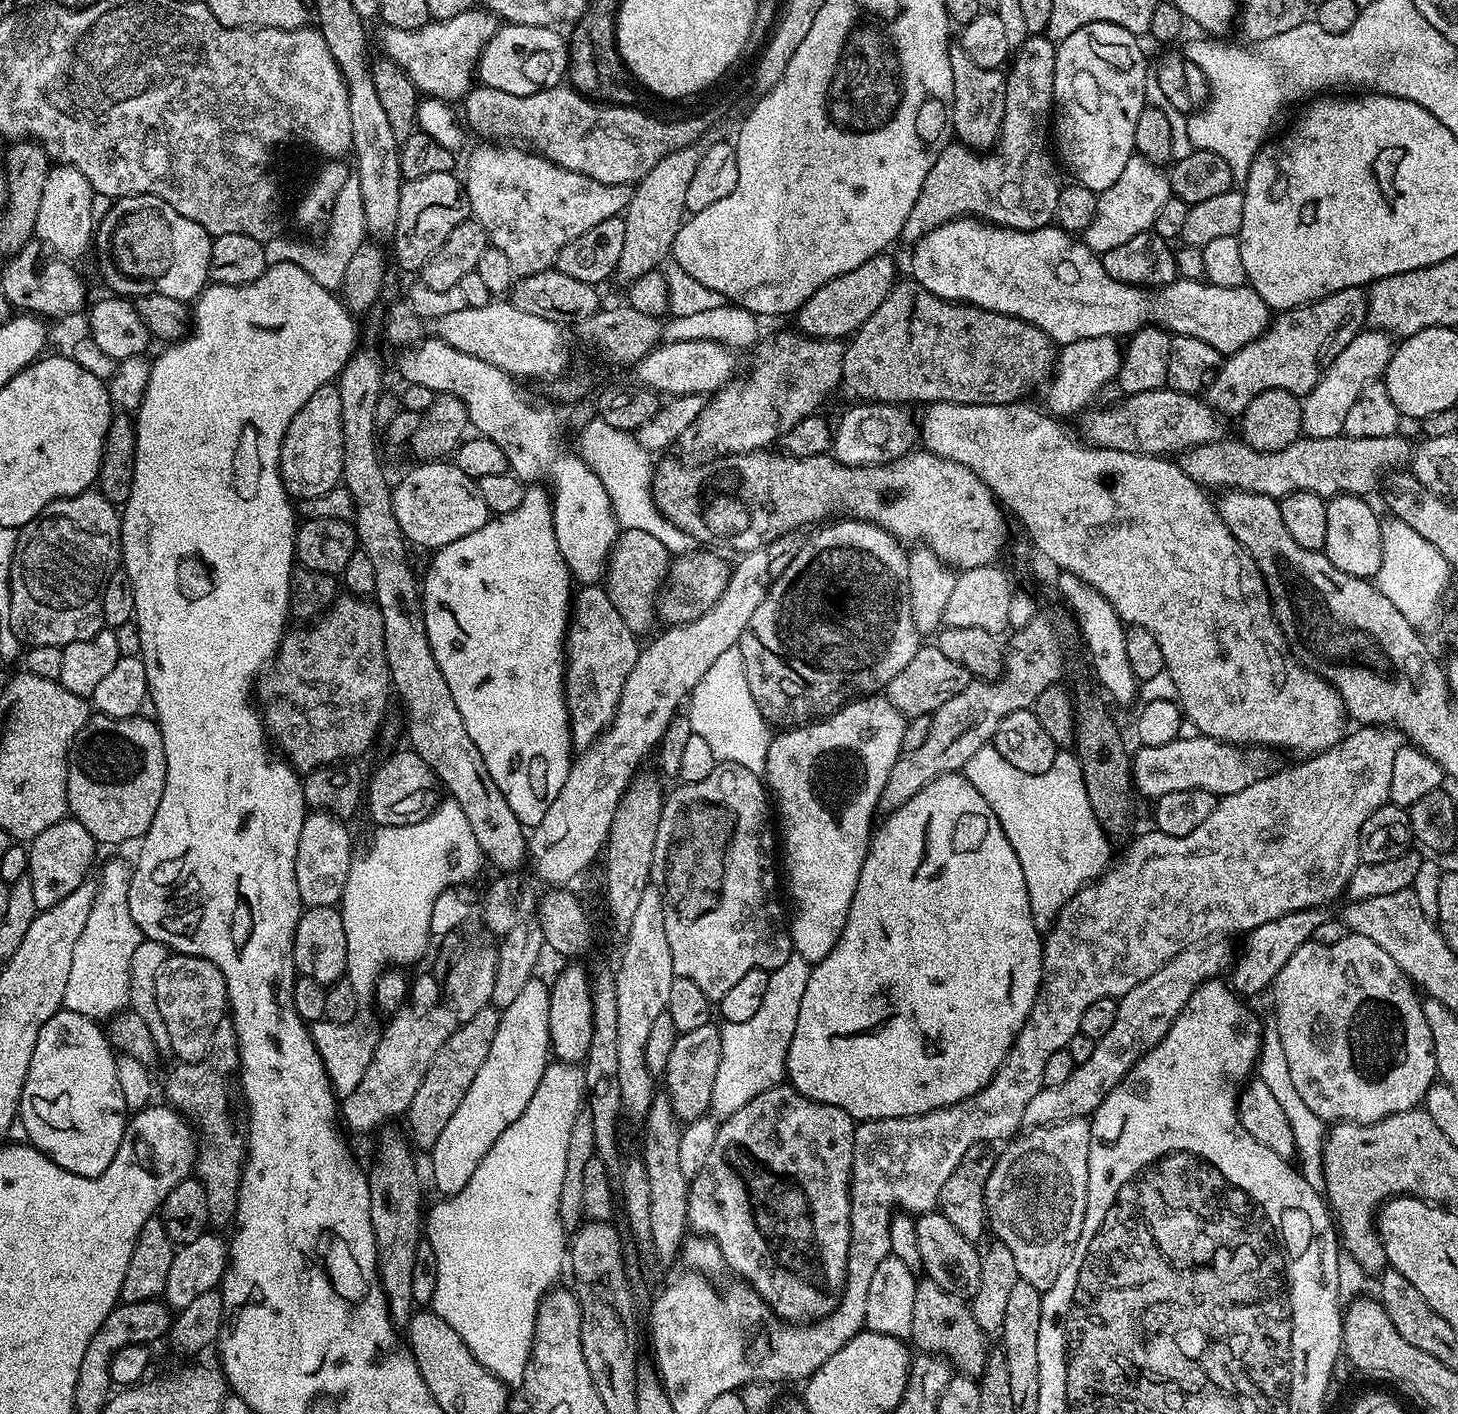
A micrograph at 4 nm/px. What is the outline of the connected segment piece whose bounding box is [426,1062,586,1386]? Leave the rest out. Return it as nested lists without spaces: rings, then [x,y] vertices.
[[[563,1062],[549,1063],[548,1069],[542,1074],[542,1082],[538,1082],[538,1090],[534,1090],[534,1098],[530,1098],[530,1103],[526,1105],[526,1110],[522,1110],[522,1118],[506,1130],[502,1130],[498,1142],[490,1146],[486,1158],[478,1162],[478,1170],[474,1170],[474,1175],[470,1177],[470,1182],[458,1190],[458,1194],[447,1198],[437,1199],[437,1204],[426,1212],[426,1238],[430,1246],[434,1246],[434,1258],[438,1258],[438,1286],[434,1290],[434,1298],[430,1305],[431,1311],[437,1312],[443,1320],[450,1322],[454,1330],[466,1342],[468,1349],[482,1362],[484,1366],[492,1371],[494,1375],[506,1386],[523,1385],[524,1371],[529,1360],[532,1359],[532,1339],[536,1329],[536,1315],[540,1300],[557,1283],[560,1276],[560,1267],[566,1264],[566,1233],[562,1222],[558,1218],[558,1197],[562,1191],[562,1177],[566,1171],[566,1149],[570,1142],[570,1130],[578,1118],[578,1114],[585,1107],[586,1093],[584,1091],[584,1069],[580,1064],[565,1064]]]

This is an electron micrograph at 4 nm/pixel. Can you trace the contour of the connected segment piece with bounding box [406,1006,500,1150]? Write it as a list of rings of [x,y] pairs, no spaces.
[[[495,1007],[478,1010],[478,1014],[474,1014],[466,1026],[450,1034],[442,1050],[434,1054],[434,1062],[430,1062],[430,1070],[426,1070],[426,1078],[422,1078],[422,1086],[418,1086],[414,1102],[410,1102],[406,1113],[408,1128],[413,1132],[410,1138],[414,1144],[416,1142],[417,1149],[431,1150],[434,1142],[438,1142],[438,1134],[442,1134],[446,1122],[450,1122],[454,1110],[458,1110],[462,1098],[466,1098],[466,1090],[470,1090],[470,1082],[474,1082],[482,1062],[486,1062],[486,1054],[490,1054],[490,1045],[494,1043],[499,1021],[500,1012]]]

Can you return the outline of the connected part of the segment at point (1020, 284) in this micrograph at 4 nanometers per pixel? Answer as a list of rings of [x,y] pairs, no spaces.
[[[961,218],[940,224],[934,230],[927,232],[922,239],[915,241],[911,245],[911,248],[911,279],[921,284],[926,290],[930,290],[930,294],[957,304],[973,304],[974,307],[981,308],[982,310],[990,310],[991,312],[1006,314],[1007,316],[1013,316],[1019,320],[1030,322],[1034,326],[1038,326],[1038,330],[1045,332],[1051,340],[1060,346],[1069,344],[1070,342],[1082,342],[1082,338],[1102,338],[1103,336],[1128,338],[1140,328],[1155,326],[1177,336],[1189,336],[1190,338],[1198,338],[1201,342],[1210,342],[1210,346],[1214,346],[1214,350],[1218,350],[1222,354],[1231,354],[1242,350],[1242,346],[1254,342],[1268,329],[1270,323],[1268,303],[1248,284],[1243,284],[1242,286],[1214,286],[1204,280],[1186,280],[1183,278],[1178,278],[1173,284],[1166,284],[1157,287],[1155,290],[1149,290],[1147,287],[1137,286],[1135,284],[1120,284],[1114,278],[1110,278],[1110,274],[1106,274],[1103,259],[1097,253],[1091,252],[1084,244],[1083,239],[1077,238],[1071,232],[1064,231],[1059,226],[1036,228],[1032,232],[1023,232],[1022,230],[1014,230],[1013,228],[1001,228],[999,224],[990,224],[979,218]]]

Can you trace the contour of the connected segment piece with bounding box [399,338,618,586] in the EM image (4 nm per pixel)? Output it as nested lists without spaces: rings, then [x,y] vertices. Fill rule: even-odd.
[[[425,338],[412,348],[403,349],[400,356],[400,376],[408,384],[426,386],[434,394],[456,396],[464,403],[468,411],[468,423],[479,435],[490,438],[502,446],[502,454],[506,454],[512,475],[525,482],[546,482],[550,489],[552,502],[552,525],[558,542],[558,550],[572,573],[575,583],[580,586],[596,586],[605,579],[608,570],[608,558],[616,544],[618,525],[616,515],[610,506],[610,496],[606,488],[588,469],[588,464],[575,451],[568,449],[564,441],[564,432],[560,429],[560,416],[551,408],[553,405],[535,404],[528,397],[521,381],[508,372],[498,370],[498,366],[490,366],[490,362],[482,362],[482,358],[474,358],[474,354],[462,354],[462,350],[454,350],[446,342],[438,338]]]

